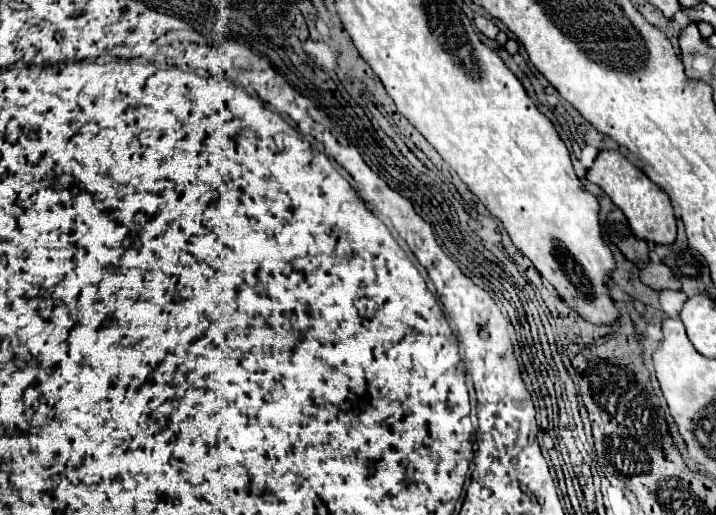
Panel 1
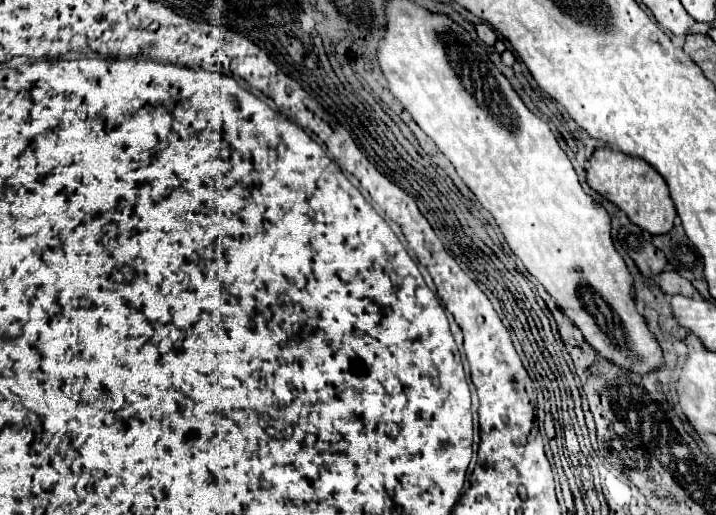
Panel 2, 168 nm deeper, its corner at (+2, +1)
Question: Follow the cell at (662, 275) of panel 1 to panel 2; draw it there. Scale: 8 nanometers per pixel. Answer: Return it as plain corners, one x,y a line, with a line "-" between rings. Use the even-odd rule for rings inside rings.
663,270
659,274
659,288
665,294
681,294
681,296
695,296
695,288
689,284
689,280
685,280
683,276
679,276
673,270

